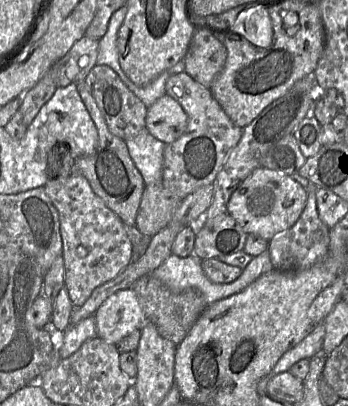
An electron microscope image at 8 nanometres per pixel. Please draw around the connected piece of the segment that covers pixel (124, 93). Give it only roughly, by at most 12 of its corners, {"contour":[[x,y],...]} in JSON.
{"contour":[[112,68],[84,81],[113,135],[146,127],[148,107]]}

